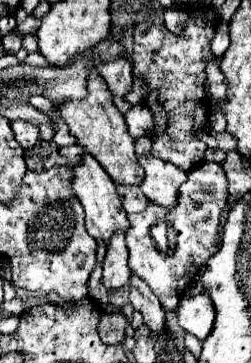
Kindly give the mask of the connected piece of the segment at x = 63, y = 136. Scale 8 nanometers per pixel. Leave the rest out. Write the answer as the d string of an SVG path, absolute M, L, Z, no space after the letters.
M53 112L46 113L46 115L53 122L56 122L59 127L58 131L55 133L53 137L53 140L57 145L64 147L64 146L76 144L77 142L76 139L72 135L70 135L70 133L68 132L68 127L63 121L63 119L61 119L61 117L55 115L55 113Z

